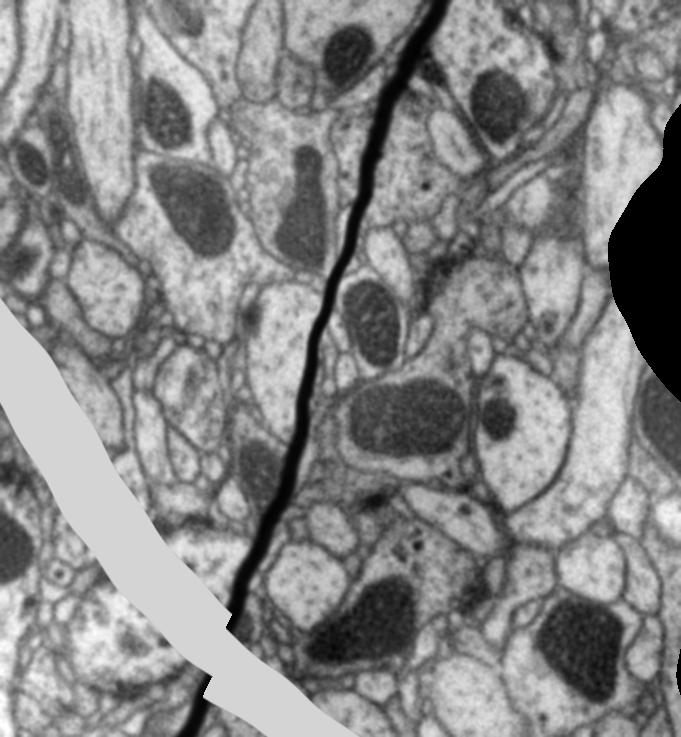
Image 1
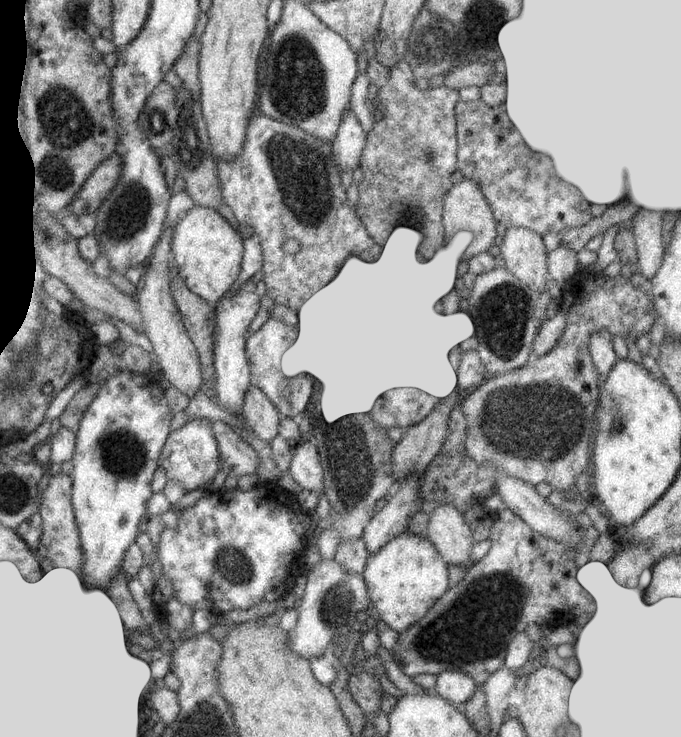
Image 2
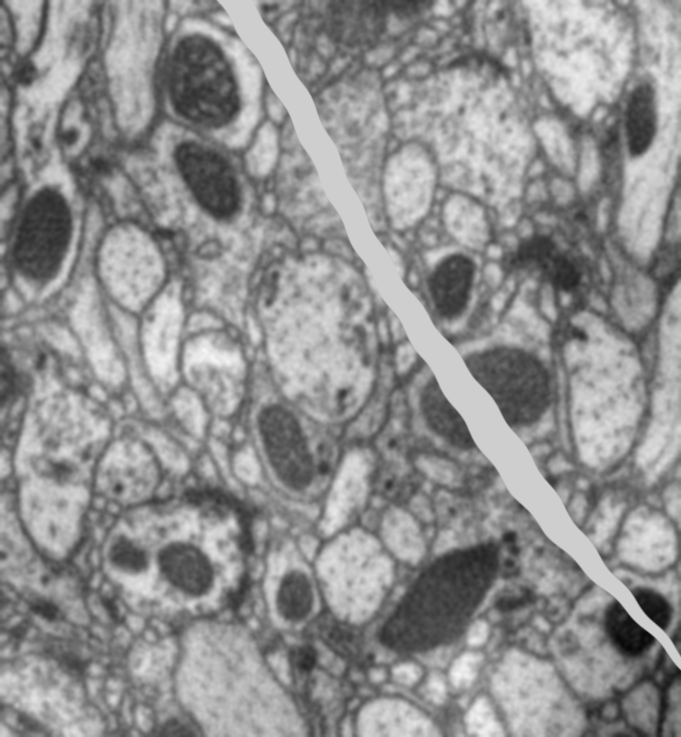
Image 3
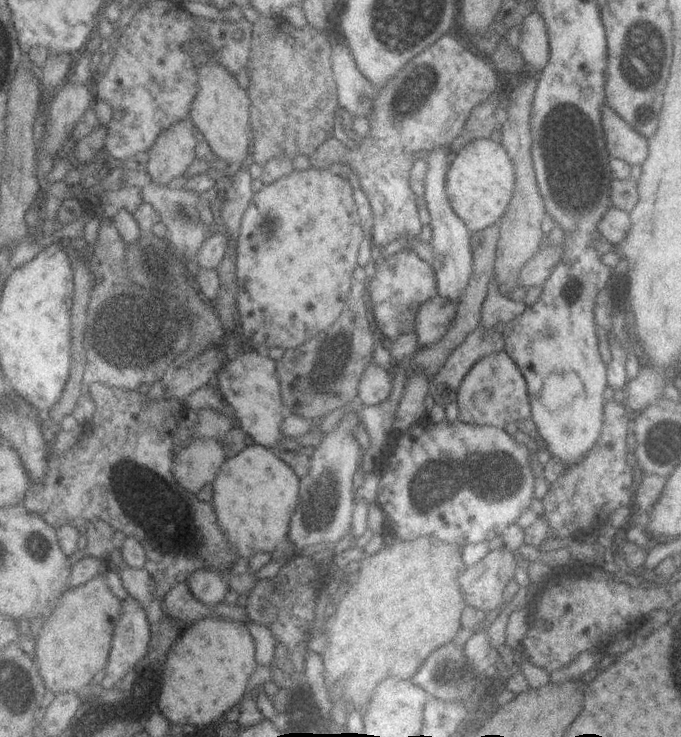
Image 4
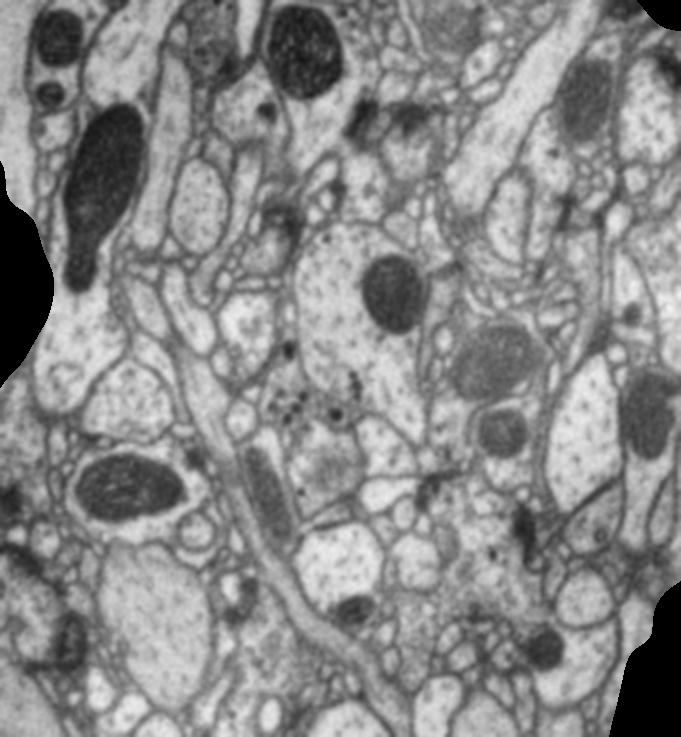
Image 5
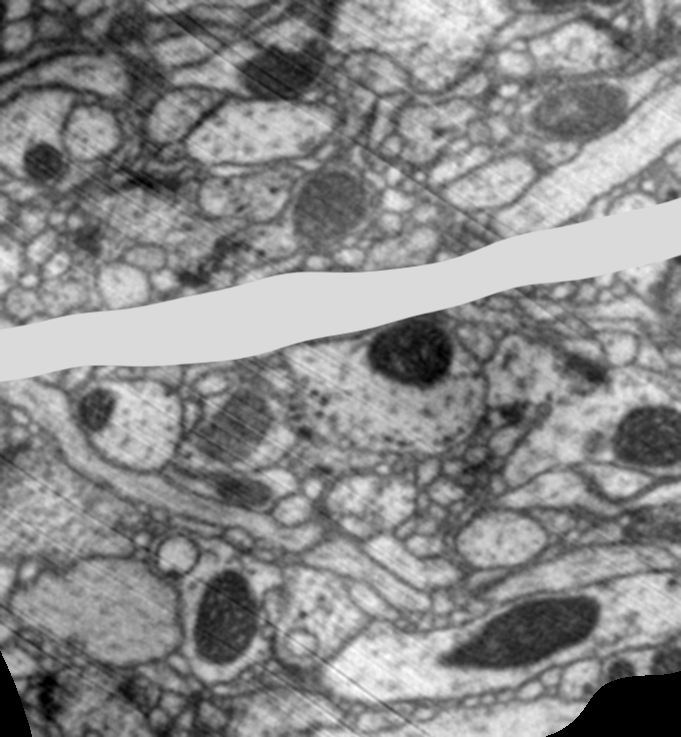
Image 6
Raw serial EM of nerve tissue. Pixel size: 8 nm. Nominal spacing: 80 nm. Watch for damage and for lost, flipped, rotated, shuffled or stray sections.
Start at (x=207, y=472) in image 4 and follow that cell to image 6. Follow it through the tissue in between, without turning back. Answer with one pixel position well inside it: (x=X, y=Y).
(x=121, y=287)

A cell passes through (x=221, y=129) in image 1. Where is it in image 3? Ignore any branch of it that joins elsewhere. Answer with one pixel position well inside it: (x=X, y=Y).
(x=259, y=163)

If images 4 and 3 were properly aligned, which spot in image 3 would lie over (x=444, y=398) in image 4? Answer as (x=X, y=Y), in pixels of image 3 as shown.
(x=174, y=478)

